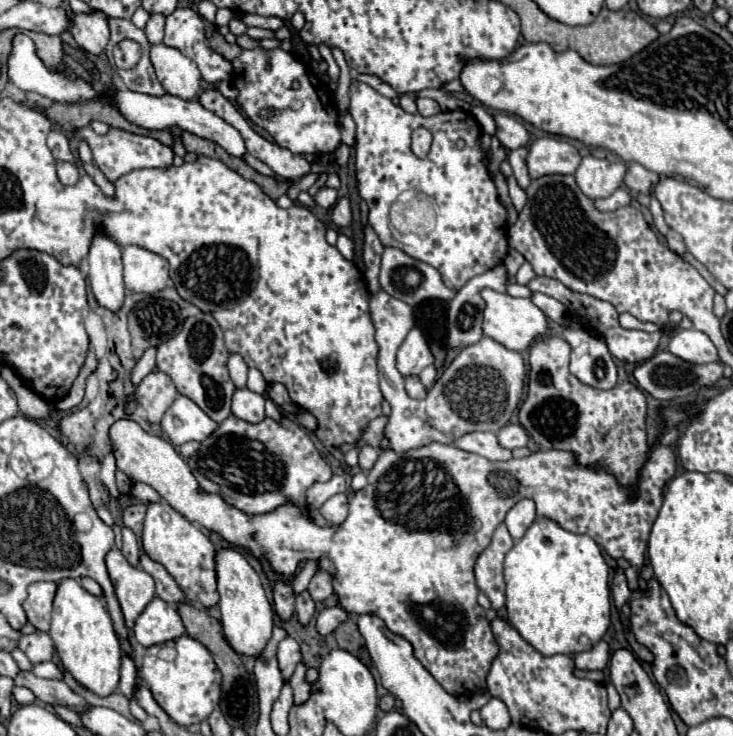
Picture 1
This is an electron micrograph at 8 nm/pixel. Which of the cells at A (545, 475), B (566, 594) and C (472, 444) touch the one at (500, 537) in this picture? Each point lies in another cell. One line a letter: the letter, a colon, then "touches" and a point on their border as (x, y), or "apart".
A: touches (478, 555)
B: touches (503, 574)
C: apart

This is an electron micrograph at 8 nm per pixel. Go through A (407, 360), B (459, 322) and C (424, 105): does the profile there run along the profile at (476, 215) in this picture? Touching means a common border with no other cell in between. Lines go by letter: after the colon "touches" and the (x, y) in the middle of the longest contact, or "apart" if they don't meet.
A: apart
B: touches (479, 274)
C: touches (429, 116)

